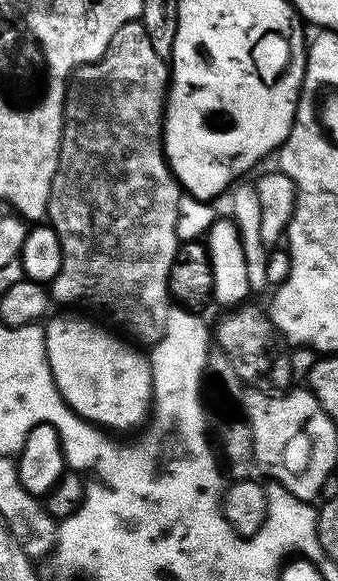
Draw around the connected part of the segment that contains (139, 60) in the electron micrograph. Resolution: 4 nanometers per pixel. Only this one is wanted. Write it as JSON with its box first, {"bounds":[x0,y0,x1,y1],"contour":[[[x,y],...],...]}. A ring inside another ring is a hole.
{"bounds":[47,20,181,347],"contour":[[[142,20],[130,21],[118,28],[117,35],[109,39],[109,47],[93,63],[80,65],[67,82],[67,94],[63,100],[63,134],[57,159],[57,171],[51,180],[51,190],[47,200],[47,217],[61,243],[61,271],[49,283],[49,293],[63,305],[80,305],[83,309],[92,309],[103,313],[102,320],[110,323],[116,330],[124,329],[128,338],[136,337],[144,341],[147,347],[155,345],[165,335],[167,313],[173,308],[173,302],[167,291],[169,271],[177,255],[181,238],[178,233],[178,205],[181,198],[181,186],[175,180],[167,166],[167,156],[163,154],[163,111],[167,104],[167,87],[169,84],[169,65],[164,58],[153,51],[153,43],[145,31]]]}

